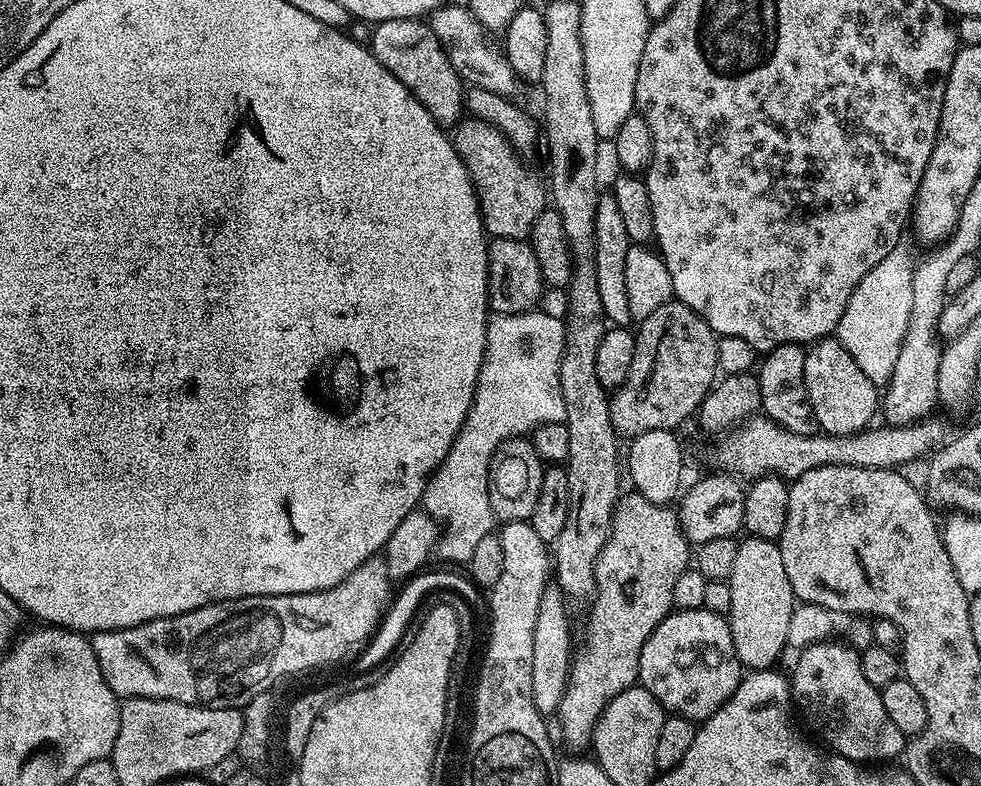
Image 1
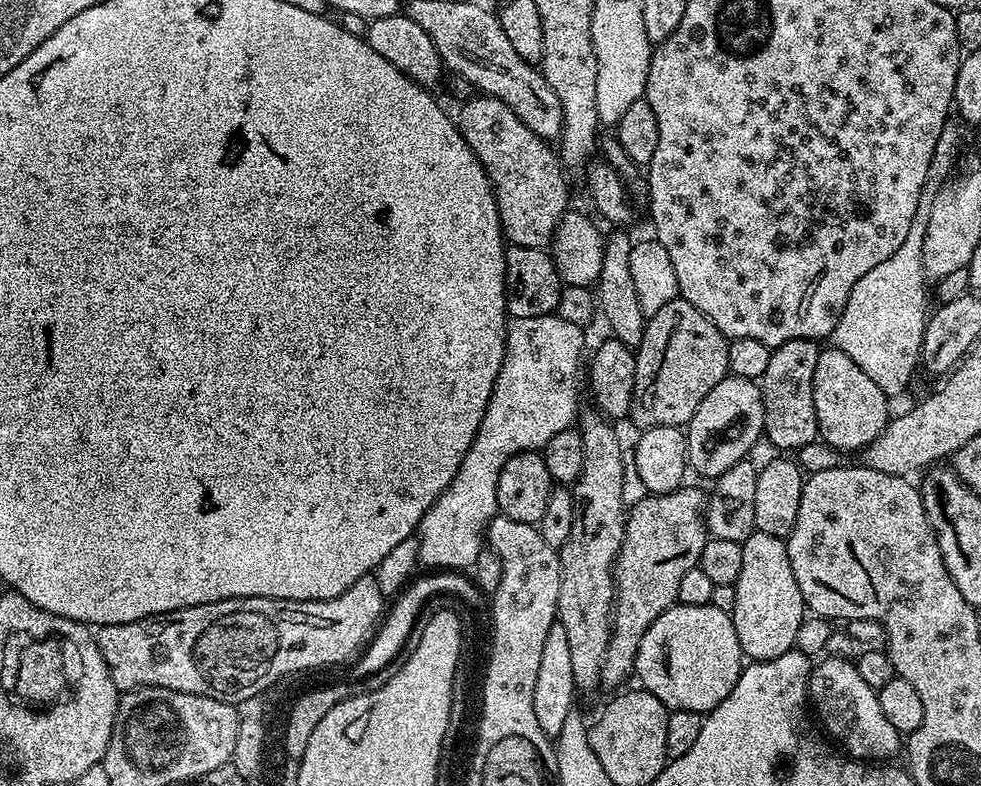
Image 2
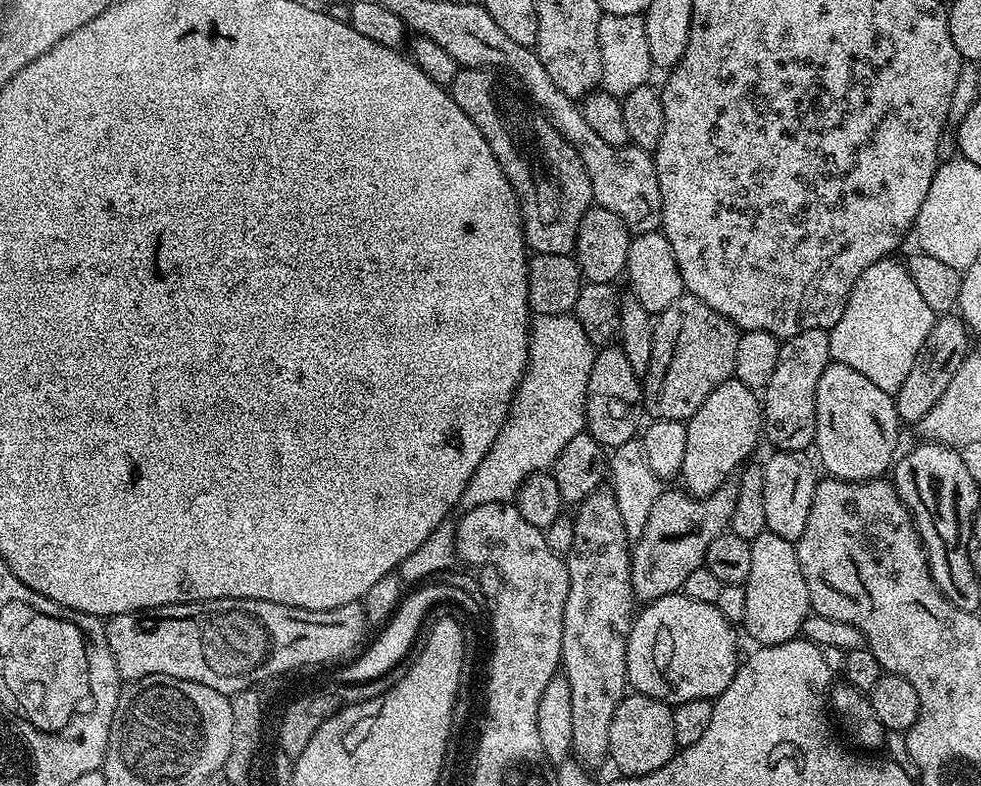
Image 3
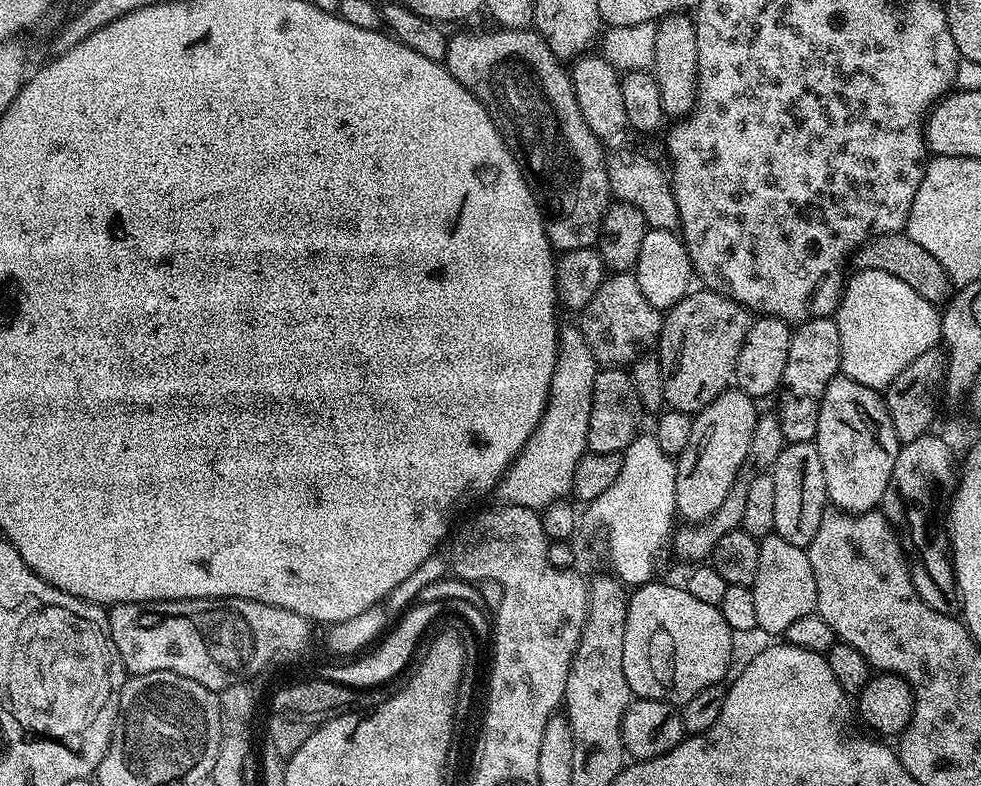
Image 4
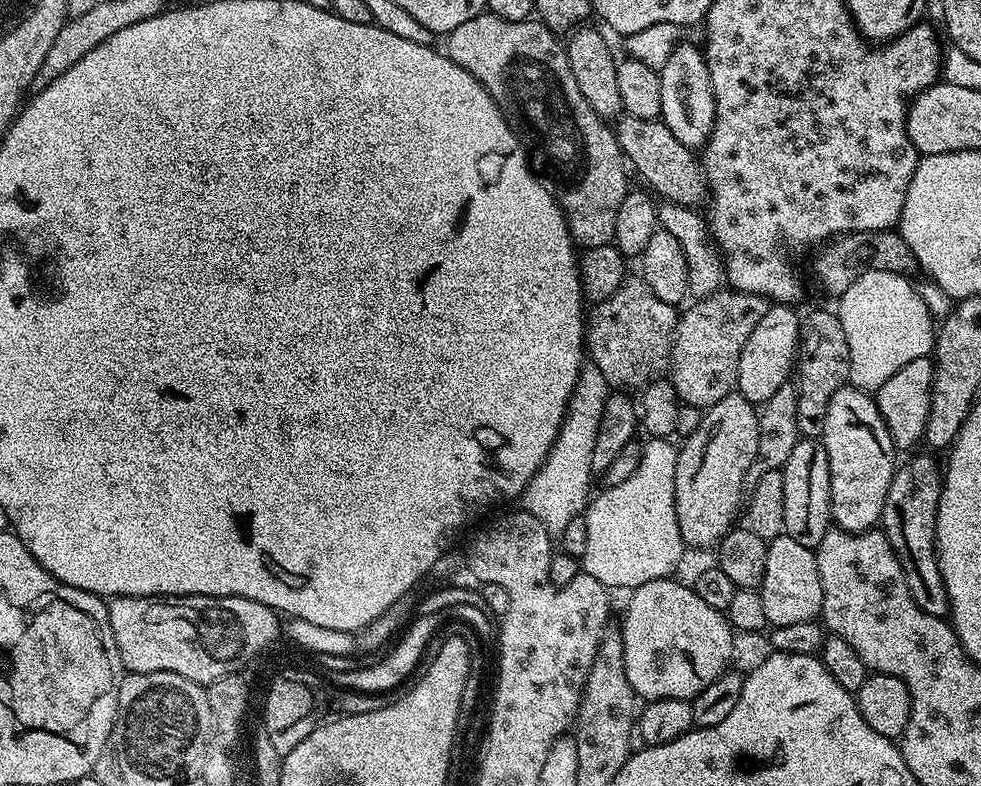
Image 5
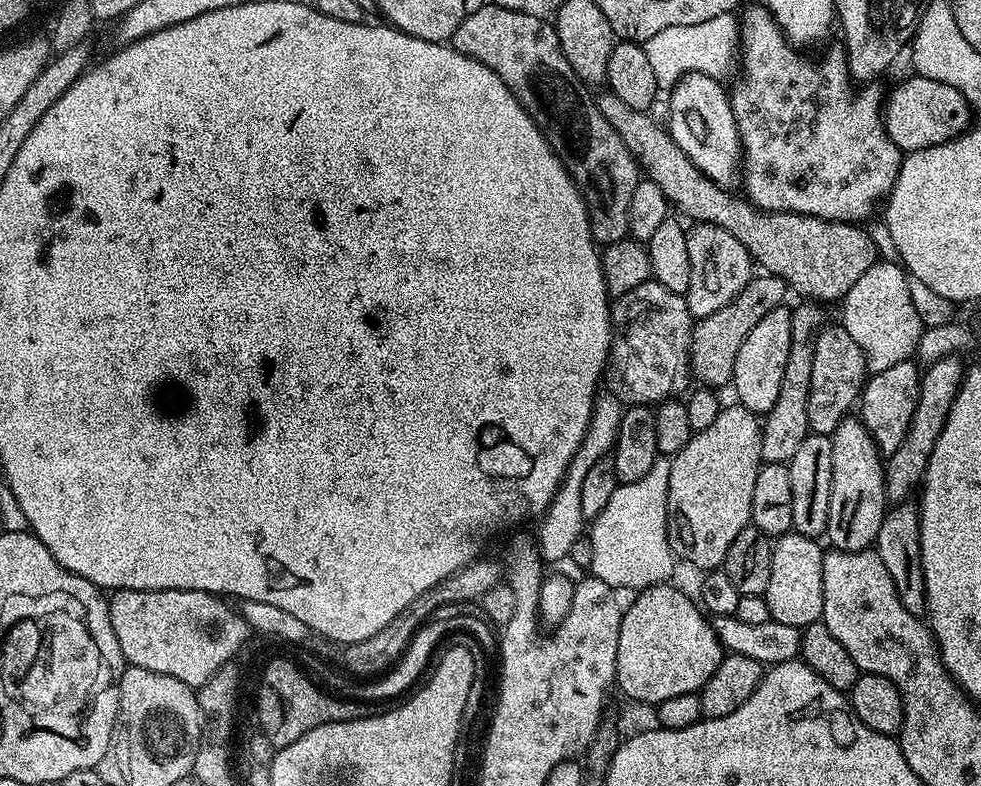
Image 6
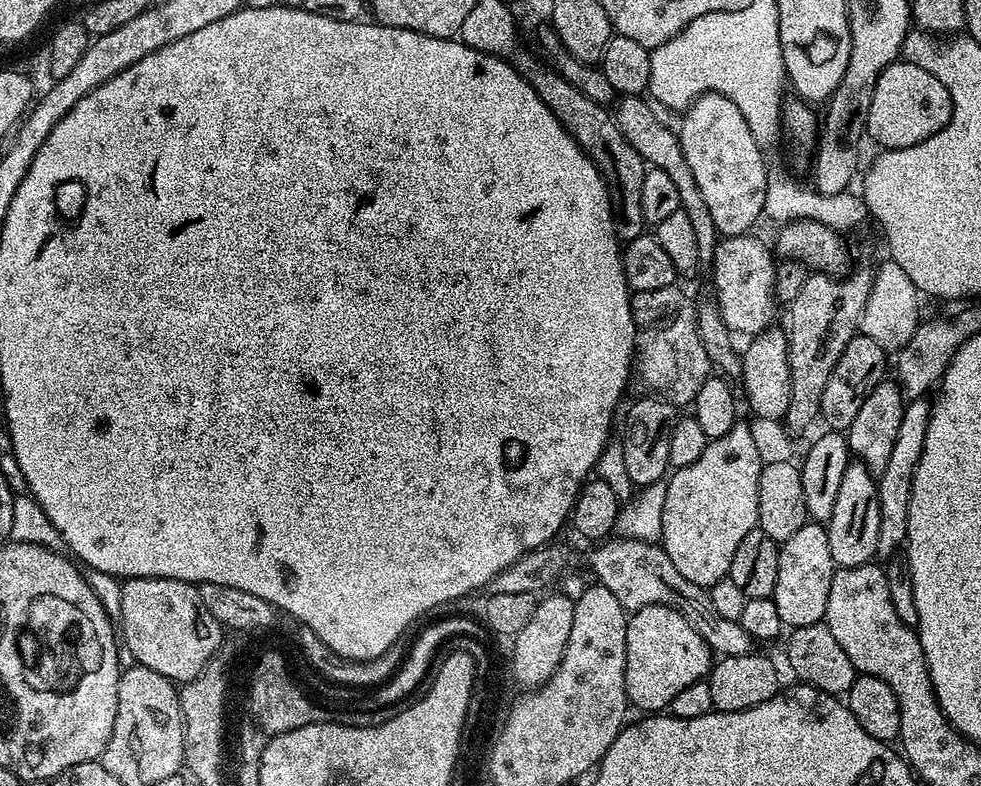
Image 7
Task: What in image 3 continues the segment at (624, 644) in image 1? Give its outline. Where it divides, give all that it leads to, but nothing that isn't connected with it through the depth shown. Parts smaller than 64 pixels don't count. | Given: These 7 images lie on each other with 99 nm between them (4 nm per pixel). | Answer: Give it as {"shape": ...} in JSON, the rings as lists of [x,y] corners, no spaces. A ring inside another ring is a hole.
{"shape":[[[729,478],[709,496],[693,496],[687,491],[664,490],[649,512],[648,524],[631,549],[632,591],[640,602],[651,602],[679,593],[686,577],[702,567],[706,550],[718,534],[731,525],[740,493],[739,479]]]}

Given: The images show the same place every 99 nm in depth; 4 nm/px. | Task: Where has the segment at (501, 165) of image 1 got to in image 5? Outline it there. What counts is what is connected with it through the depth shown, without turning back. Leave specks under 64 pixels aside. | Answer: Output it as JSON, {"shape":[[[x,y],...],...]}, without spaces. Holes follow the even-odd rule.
{"shape":[[[485,10],[479,16],[470,18],[470,22],[462,22],[462,26],[447,33],[446,40],[446,54],[449,58],[462,66],[462,70],[472,74],[478,82],[482,82],[490,98],[494,98],[494,102],[508,119],[513,132],[536,147],[530,152],[531,167],[550,185],[564,212],[573,245],[587,250],[612,244],[618,206],[622,206],[622,198],[626,198],[630,191],[626,157],[620,151],[615,131],[604,118],[594,112],[578,90],[565,45],[556,41],[559,40],[557,33],[536,18],[507,20]]]}

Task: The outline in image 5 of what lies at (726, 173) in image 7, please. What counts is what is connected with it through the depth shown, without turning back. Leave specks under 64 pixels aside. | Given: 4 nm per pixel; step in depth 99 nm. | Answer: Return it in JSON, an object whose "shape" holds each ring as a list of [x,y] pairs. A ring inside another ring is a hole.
{"shape":[[[677,43],[670,58],[666,58],[666,66],[662,66],[658,71],[662,82],[660,119],[664,121],[670,134],[678,138],[678,142],[693,150],[703,149],[716,124],[716,103],[703,51],[697,45],[695,48],[692,44]]]}

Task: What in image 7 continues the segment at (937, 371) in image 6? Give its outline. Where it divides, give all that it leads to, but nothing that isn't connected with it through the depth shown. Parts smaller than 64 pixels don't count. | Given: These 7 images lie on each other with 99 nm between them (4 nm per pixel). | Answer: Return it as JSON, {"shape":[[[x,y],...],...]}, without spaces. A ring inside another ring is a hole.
{"shape":[[[927,399],[908,400],[904,406],[902,423],[898,425],[898,438],[890,454],[886,470],[877,479],[878,490],[878,550],[876,556],[892,558],[905,547],[908,539],[908,519],[910,518],[910,486],[914,482],[914,470],[918,458],[922,458],[922,445],[926,442],[926,426],[930,426],[932,405]]]}

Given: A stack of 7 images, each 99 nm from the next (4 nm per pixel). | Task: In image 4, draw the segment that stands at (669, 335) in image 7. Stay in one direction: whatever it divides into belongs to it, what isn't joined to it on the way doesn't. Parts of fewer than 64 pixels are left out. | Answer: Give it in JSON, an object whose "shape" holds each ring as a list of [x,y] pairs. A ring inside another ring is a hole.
{"shape":[[[632,272],[609,275],[594,290],[594,298],[578,313],[578,327],[594,354],[597,365],[628,366],[645,350],[659,341],[662,323],[661,309],[650,306]]]}

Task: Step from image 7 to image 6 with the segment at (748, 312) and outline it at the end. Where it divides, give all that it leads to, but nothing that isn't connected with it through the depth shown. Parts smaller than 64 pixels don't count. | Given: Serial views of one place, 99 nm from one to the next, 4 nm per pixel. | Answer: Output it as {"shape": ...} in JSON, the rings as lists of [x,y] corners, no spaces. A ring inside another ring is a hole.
{"shape":[[[696,222],[691,227],[687,229],[686,238],[686,250],[690,253],[690,286],[686,299],[692,317],[699,318],[714,314],[714,310],[722,310],[722,306],[726,306],[752,281],[754,261],[734,234],[716,224]]]}

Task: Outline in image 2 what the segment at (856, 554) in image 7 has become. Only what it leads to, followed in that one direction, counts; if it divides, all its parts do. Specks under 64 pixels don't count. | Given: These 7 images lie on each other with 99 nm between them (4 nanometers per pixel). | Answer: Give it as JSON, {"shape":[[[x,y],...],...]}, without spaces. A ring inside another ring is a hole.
{"shape":[[[835,346],[821,347],[818,354],[818,364],[814,366],[814,410],[820,427],[819,439],[836,449],[841,454],[847,452],[859,453],[877,440],[880,431],[888,425],[890,411],[888,412],[889,397],[884,395],[882,389],[874,384],[869,375],[854,364],[853,359],[848,358],[842,350]]]}

